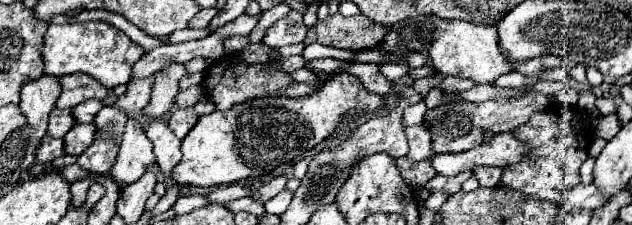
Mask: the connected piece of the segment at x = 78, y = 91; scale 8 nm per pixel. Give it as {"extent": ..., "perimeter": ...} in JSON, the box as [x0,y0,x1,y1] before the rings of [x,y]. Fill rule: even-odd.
{"extent":[56,74,108,108],"perimeter":[[[68,74],[58,78],[58,82],[62,86],[62,94],[56,102],[56,108],[74,108],[90,98],[104,100],[108,94],[108,90],[90,74]]]}

